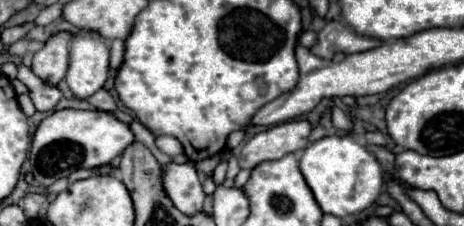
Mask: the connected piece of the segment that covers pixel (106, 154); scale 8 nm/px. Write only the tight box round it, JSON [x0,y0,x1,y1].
[30,110,136,186]

